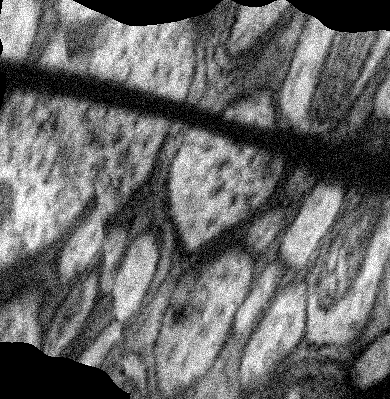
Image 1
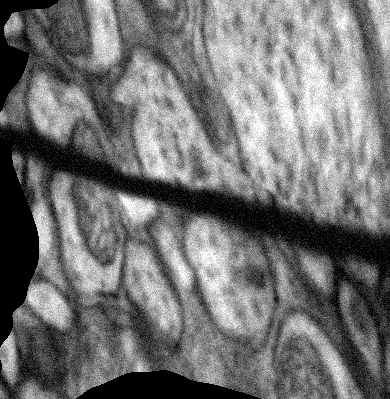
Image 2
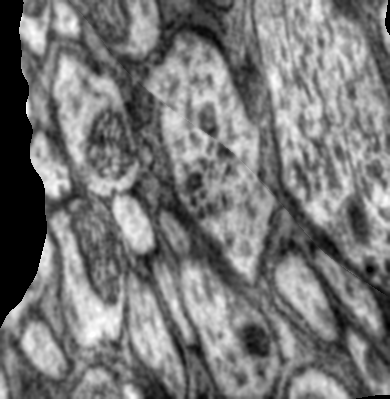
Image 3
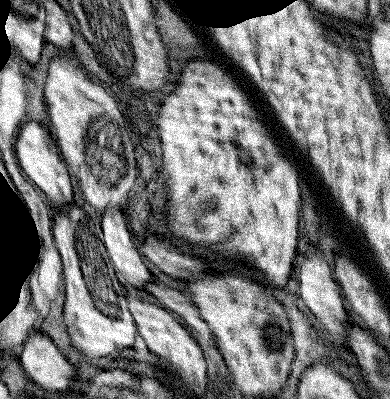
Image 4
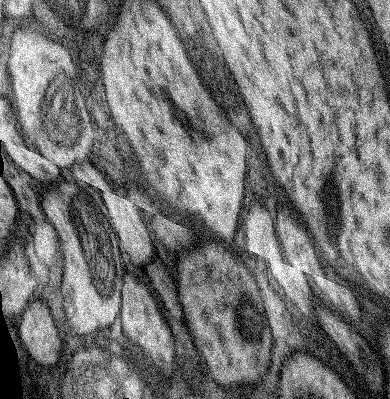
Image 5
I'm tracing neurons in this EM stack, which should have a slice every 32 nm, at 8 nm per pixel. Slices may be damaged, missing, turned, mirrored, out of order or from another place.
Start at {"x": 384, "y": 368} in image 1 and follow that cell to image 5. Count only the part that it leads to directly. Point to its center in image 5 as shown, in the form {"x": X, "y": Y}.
{"x": 35, "y": 325}

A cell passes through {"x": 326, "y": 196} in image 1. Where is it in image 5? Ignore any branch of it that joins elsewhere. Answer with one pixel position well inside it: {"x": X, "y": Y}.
{"x": 124, "y": 213}

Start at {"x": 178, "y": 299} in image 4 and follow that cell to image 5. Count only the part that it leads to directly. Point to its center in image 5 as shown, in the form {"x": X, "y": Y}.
{"x": 160, "y": 278}

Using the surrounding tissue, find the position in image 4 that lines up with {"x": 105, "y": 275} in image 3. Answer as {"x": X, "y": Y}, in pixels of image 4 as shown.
{"x": 107, "y": 302}

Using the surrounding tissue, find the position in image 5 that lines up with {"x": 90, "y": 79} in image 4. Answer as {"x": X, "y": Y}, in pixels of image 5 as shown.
{"x": 49, "y": 39}

